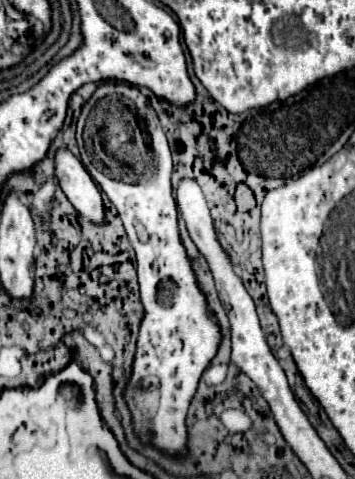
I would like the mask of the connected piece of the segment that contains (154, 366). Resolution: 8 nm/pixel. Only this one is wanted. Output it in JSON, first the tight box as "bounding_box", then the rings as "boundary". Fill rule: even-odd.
{"bounding_box":[75,81,221,454],"boundary":[[[117,81],[101,82],[82,108],[76,123],[75,137],[83,165],[95,180],[95,184],[107,194],[111,204],[117,208],[119,218],[123,220],[123,226],[127,230],[129,242],[137,254],[137,272],[139,272],[141,302],[145,306],[145,316],[137,340],[133,376],[125,390],[125,398],[133,414],[135,432],[145,444],[149,442],[169,454],[185,454],[187,408],[197,390],[203,370],[209,366],[219,348],[221,332],[217,322],[207,312],[205,296],[197,288],[189,258],[179,238],[177,202],[173,198],[173,188],[171,188],[171,172],[173,172],[171,150],[155,110],[147,106],[147,98],[137,87]],[[112,94],[123,95],[133,100],[138,115],[144,117],[147,122],[150,145],[155,154],[155,174],[151,180],[141,180],[139,184],[117,182],[107,178],[91,164],[84,148],[84,126],[96,102]]]}

